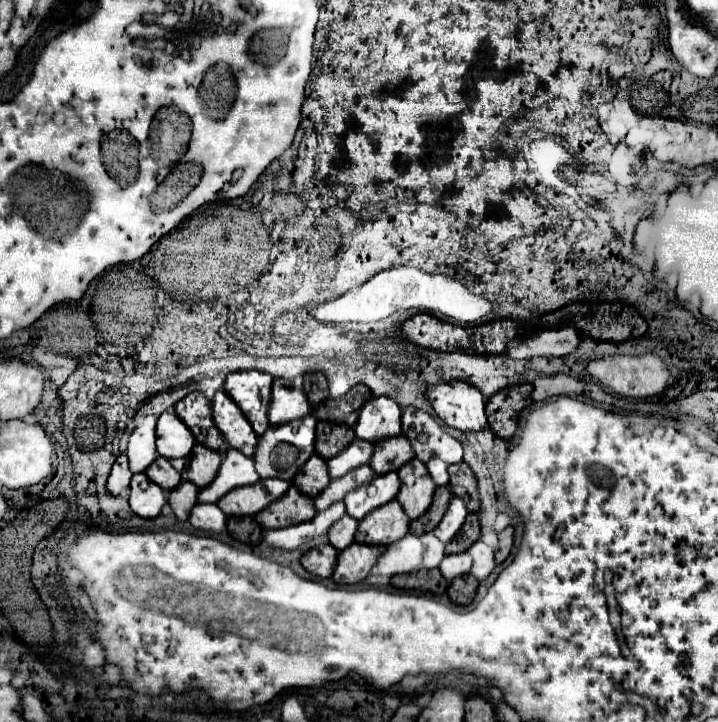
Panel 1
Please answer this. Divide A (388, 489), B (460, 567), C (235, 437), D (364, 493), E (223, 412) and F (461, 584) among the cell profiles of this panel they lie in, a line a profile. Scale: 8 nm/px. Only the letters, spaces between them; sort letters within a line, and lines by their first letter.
A D
B
C E
F

